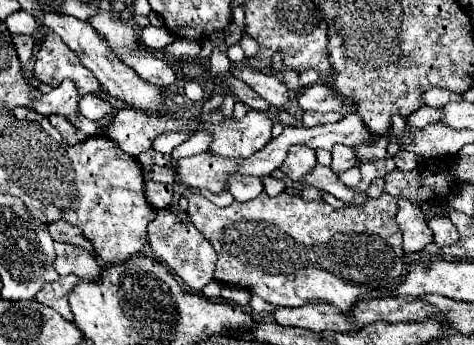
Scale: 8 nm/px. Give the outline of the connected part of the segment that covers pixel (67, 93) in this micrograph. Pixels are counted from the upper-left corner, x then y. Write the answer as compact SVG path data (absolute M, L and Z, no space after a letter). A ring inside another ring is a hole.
M64 80L56 90L48 92L48 94L40 94L40 96L34 96L34 102L32 102L32 110L36 110L38 114L44 114L44 116L50 116L50 114L64 114L68 116L68 120L72 124L76 124L80 130L84 130L86 134L99 134L100 127L107 123L112 122L114 116L118 113L118 109L114 109L110 116L101 119L98 122L92 122L88 120L86 116L78 114L78 92L76 92L76 86L74 82L70 80Z

